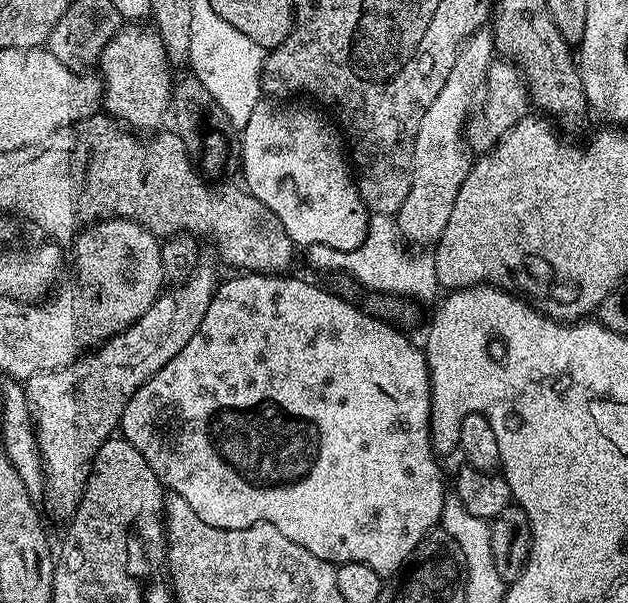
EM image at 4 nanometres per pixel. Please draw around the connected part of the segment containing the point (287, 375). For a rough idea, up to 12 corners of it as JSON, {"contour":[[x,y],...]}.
{"contour":[[218,285],[120,433],[203,524],[395,573],[438,529],[424,349]]}

